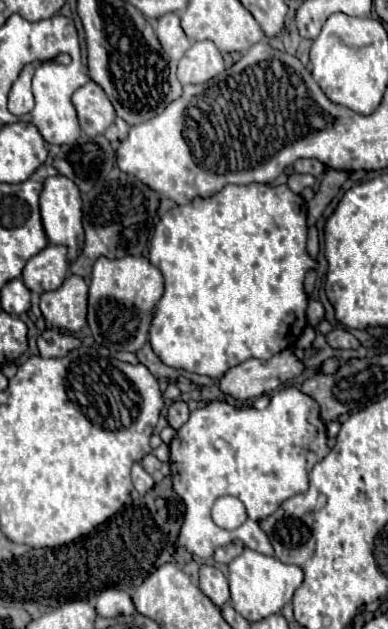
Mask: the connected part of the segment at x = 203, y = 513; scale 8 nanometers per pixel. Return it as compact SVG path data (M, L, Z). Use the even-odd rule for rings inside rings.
M287 386L279 392L273 392L269 406L263 410L249 406L241 408L227 404L223 400L207 402L203 408L191 412L191 418L177 430L169 448L171 448L173 490L185 502L185 520L179 530L179 544L193 556L201 558L201 562L211 560L217 548L227 546L235 540L241 540L247 548L257 550L261 554L273 554L269 536L263 532L259 522L269 518L287 498L307 492L309 472L317 462L321 462L329 454L327 430L319 416L319 404L311 396L297 390L295 386ZM225 494L239 498L247 508L247 520L235 530L223 530L211 520L213 502Z

